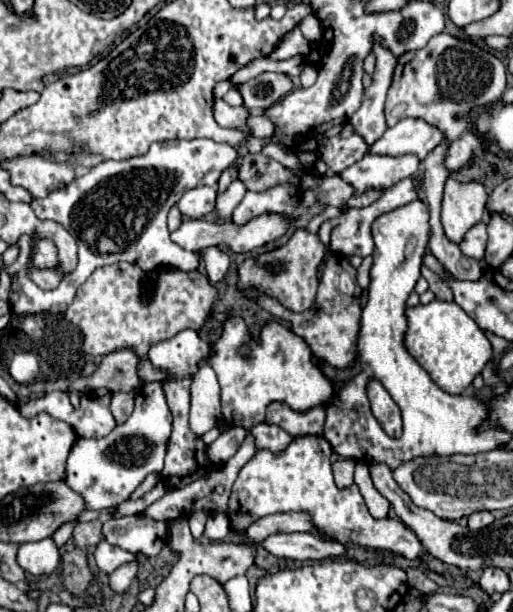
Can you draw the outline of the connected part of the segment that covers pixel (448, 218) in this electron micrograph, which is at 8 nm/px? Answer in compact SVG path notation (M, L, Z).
M452 176L446 180L442 200L442 226L452 242L458 244L464 238L464 232L468 232L468 228L484 218L486 200L488 192L482 182L458 182Z

